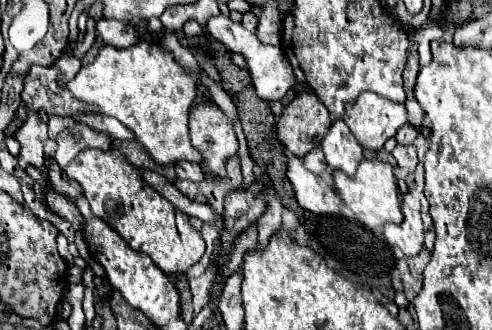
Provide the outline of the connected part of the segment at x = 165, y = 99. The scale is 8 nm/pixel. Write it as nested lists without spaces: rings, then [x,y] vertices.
[[[138,42],[132,48],[104,46],[96,60],[82,66],[74,80],[68,82],[68,90],[78,100],[100,106],[102,114],[114,116],[128,126],[158,164],[180,160],[202,164],[204,156],[196,152],[188,136],[188,114],[196,98],[198,82],[198,72],[180,66],[168,48],[156,42]]]

